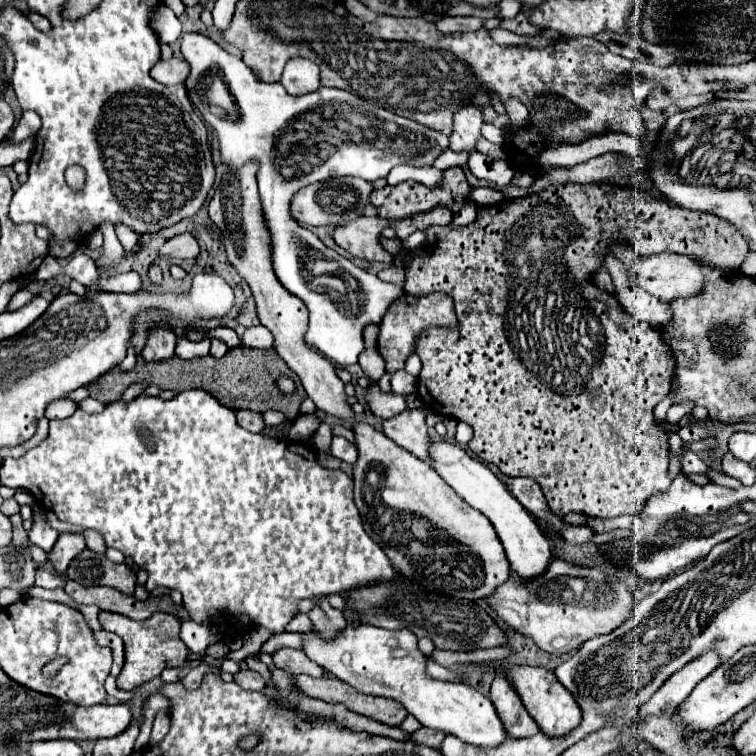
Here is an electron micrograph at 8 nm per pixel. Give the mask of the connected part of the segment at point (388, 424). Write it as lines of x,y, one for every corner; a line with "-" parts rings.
406,409
400,415
382,421
384,435
396,445
404,447
418,459
428,459
428,429
426,429
426,409

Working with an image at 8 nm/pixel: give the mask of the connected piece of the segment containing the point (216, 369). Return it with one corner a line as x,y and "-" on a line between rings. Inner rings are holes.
232,347
222,359
214,359
212,355
206,357
196,357
196,359
180,359
180,357
170,357
168,361
152,361
144,363
142,355
136,355
136,367
130,371
122,371
120,367
114,367
100,375
96,381
92,381
86,389
90,391
90,397
102,401
102,403
112,403
122,397
122,393
138,381
146,381
148,385
156,385
160,389
174,389
178,393
188,391
188,389
204,389
212,397
216,397
224,407
230,407
234,411
238,409
250,409
250,411
266,411
266,409
276,409
288,415
288,419
298,417
298,407
302,399
306,397
306,391
300,383
300,379
294,375
294,371
288,369
288,365
278,357
274,349
252,349
252,347
-
280,375
288,375
296,383
296,391
292,395
284,395
276,387
276,379

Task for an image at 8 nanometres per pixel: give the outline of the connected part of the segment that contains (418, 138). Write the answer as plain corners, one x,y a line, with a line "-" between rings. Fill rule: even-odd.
182,35
182,55
192,67
186,81
188,95
204,121
218,131
222,161
232,169
240,169
250,159
260,163
258,187
264,217
272,235
274,271
282,285
300,297
310,311
306,343
340,367
358,363
360,353
366,351
364,329
372,323
378,325
384,311
388,311
390,303
398,299
404,289
380,281
376,275
328,249
314,233
292,219
288,203
300,187
330,179
330,175
354,175
366,181
376,181
402,163
416,167
432,165
448,147
448,137
412,119
390,113
384,107
376,107
344,89
320,87
302,97
288,95
280,83
258,81
240,57
230,55
206,35
-
214,73
222,75
222,81
238,105
236,121
214,115
208,103
200,101
202,75

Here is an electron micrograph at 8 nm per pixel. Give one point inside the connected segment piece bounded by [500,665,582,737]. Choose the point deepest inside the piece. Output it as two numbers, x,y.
550,704

